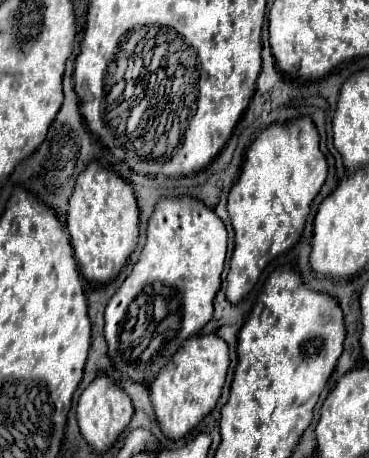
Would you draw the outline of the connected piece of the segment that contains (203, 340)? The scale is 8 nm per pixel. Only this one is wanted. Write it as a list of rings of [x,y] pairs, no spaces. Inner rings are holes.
[[[216,333],[194,335],[180,345],[176,355],[164,365],[164,369],[150,385],[156,419],[168,439],[184,437],[192,427],[196,427],[204,419],[206,413],[214,409],[222,393],[228,365],[228,343]]]

